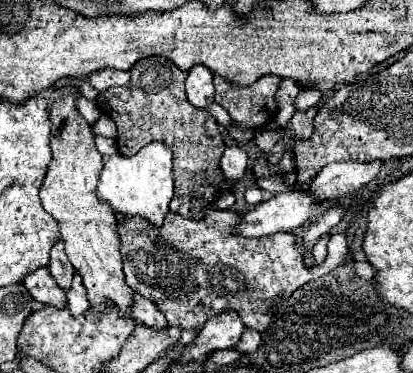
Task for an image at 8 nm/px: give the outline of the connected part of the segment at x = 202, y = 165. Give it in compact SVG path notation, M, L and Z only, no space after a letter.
M162 56L142 58L132 66L130 84L102 92L96 98L96 104L118 126L116 146L120 154L132 156L152 140L172 146L176 190L170 210L200 220L204 216L202 210L210 208L216 196L232 190L232 184L222 178L218 168L220 156L226 148L218 122L206 110L192 108L192 104L184 98L184 80L186 72L182 72L172 60Z

